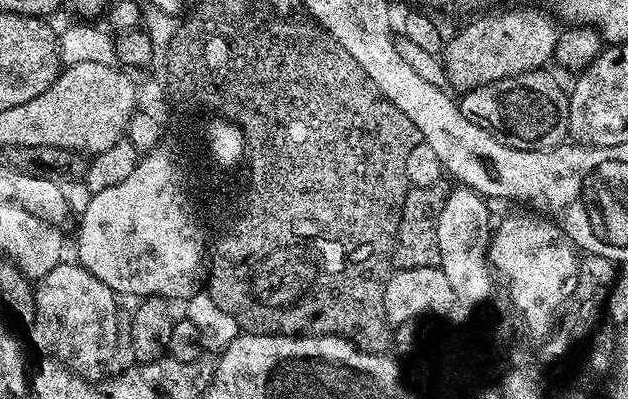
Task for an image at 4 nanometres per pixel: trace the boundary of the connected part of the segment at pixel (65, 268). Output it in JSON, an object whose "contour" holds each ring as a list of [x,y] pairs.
{"contour":[[[78,263],[53,267],[53,271],[38,278],[33,290],[35,322],[29,330],[32,346],[35,344],[47,352],[44,354],[66,359],[76,366],[84,365],[79,366],[84,370],[99,369],[114,359],[119,345],[119,305],[115,302],[115,290]]]}

